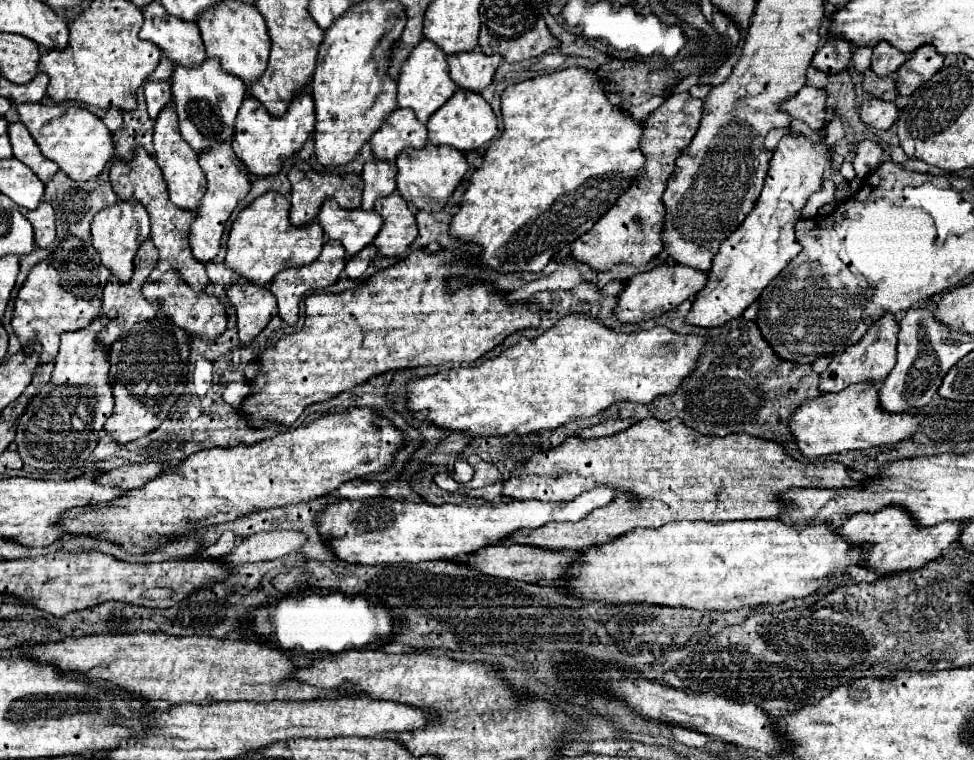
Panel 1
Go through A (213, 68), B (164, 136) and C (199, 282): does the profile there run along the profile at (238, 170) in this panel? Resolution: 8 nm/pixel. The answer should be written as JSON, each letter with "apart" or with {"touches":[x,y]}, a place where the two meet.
{"A":{"touches":[215,145]},"B":{"touches":[206,181]},"C":{"touches":[189,243]}}

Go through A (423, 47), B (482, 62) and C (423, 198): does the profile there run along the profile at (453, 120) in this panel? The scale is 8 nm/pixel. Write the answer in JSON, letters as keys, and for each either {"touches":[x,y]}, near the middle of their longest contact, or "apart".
{"A":{"touches":[442,106]},"B":{"touches":[469,89]},"C":{"touches":[449,146]}}

